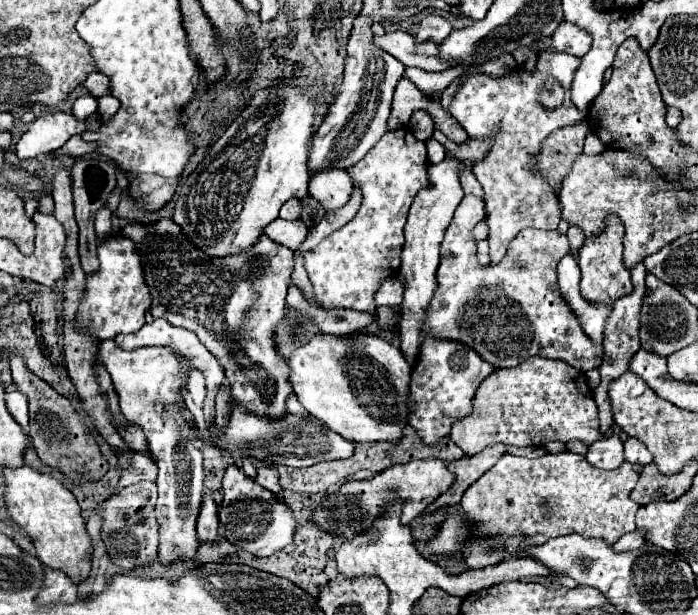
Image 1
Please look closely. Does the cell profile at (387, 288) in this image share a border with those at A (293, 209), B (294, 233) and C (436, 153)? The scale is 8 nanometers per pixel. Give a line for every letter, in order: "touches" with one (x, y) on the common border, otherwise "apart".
A: apart
B: apart
C: apart

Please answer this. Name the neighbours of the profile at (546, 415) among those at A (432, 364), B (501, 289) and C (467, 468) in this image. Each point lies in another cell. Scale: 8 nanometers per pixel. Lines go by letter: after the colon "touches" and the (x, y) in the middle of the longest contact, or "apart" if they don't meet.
A: touches (472, 403)
B: touches (547, 358)
C: touches (486, 447)

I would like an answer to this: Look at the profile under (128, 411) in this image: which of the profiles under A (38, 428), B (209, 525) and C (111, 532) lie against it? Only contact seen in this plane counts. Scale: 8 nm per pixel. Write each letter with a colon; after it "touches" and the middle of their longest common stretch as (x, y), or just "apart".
A: apart
B: touches (197, 519)
C: touches (155, 519)

